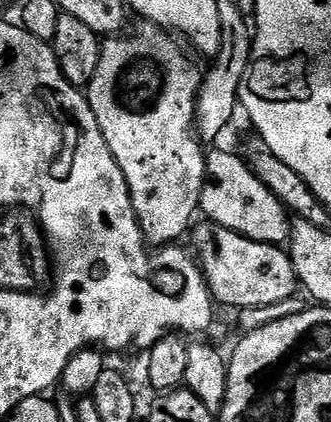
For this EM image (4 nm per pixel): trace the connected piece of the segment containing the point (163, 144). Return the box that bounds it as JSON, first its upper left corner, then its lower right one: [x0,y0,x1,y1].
[86,22,206,246]

